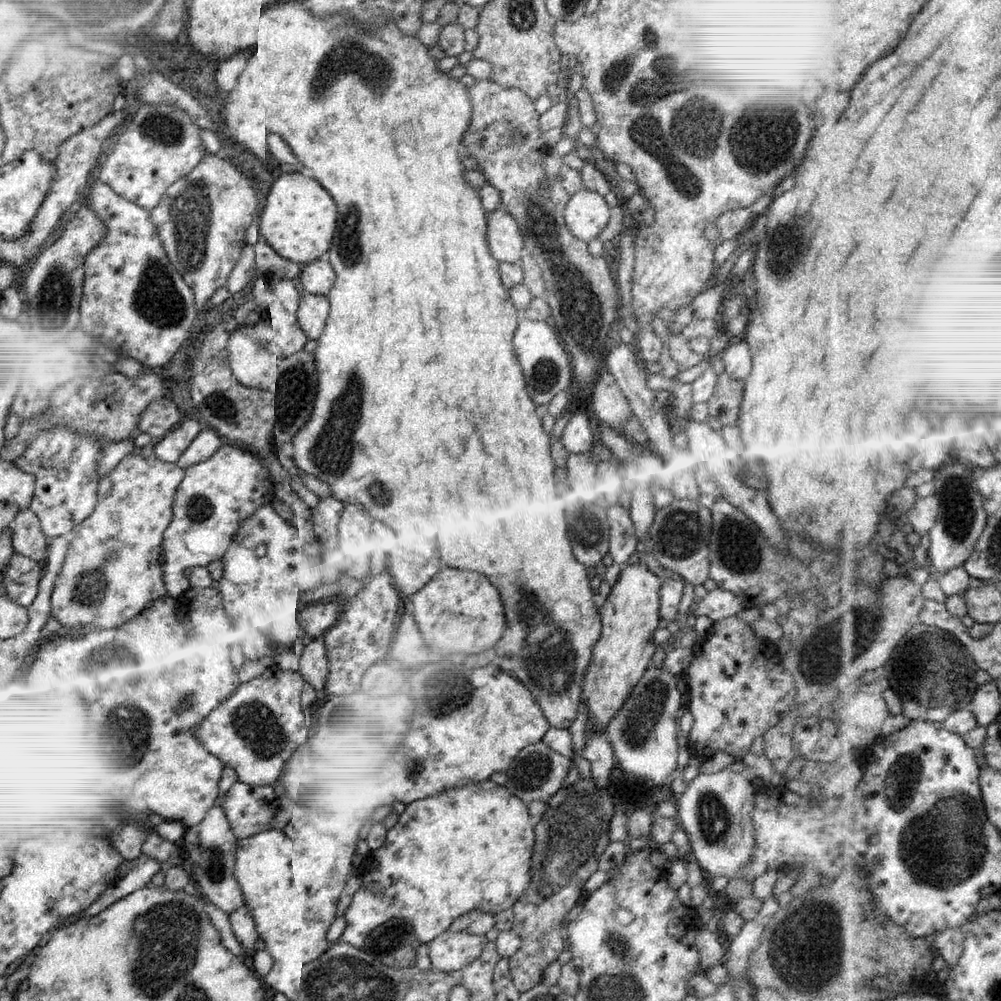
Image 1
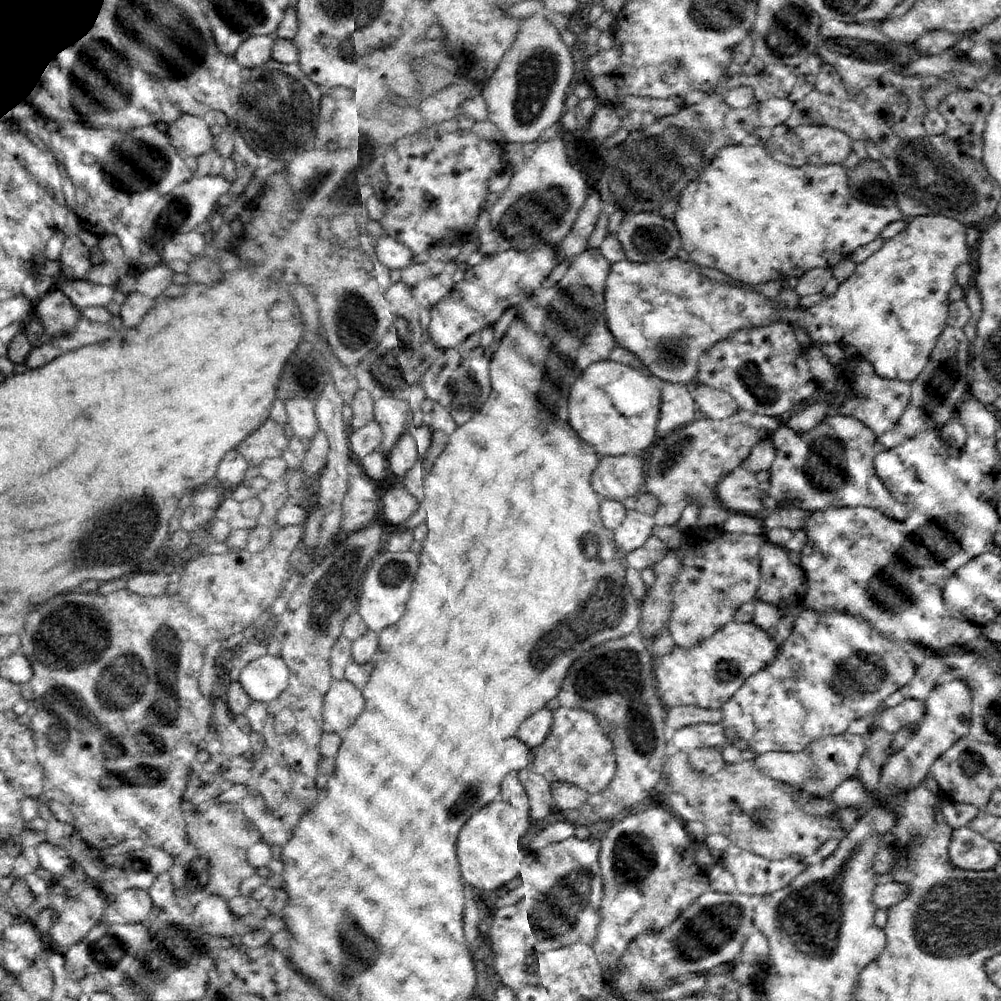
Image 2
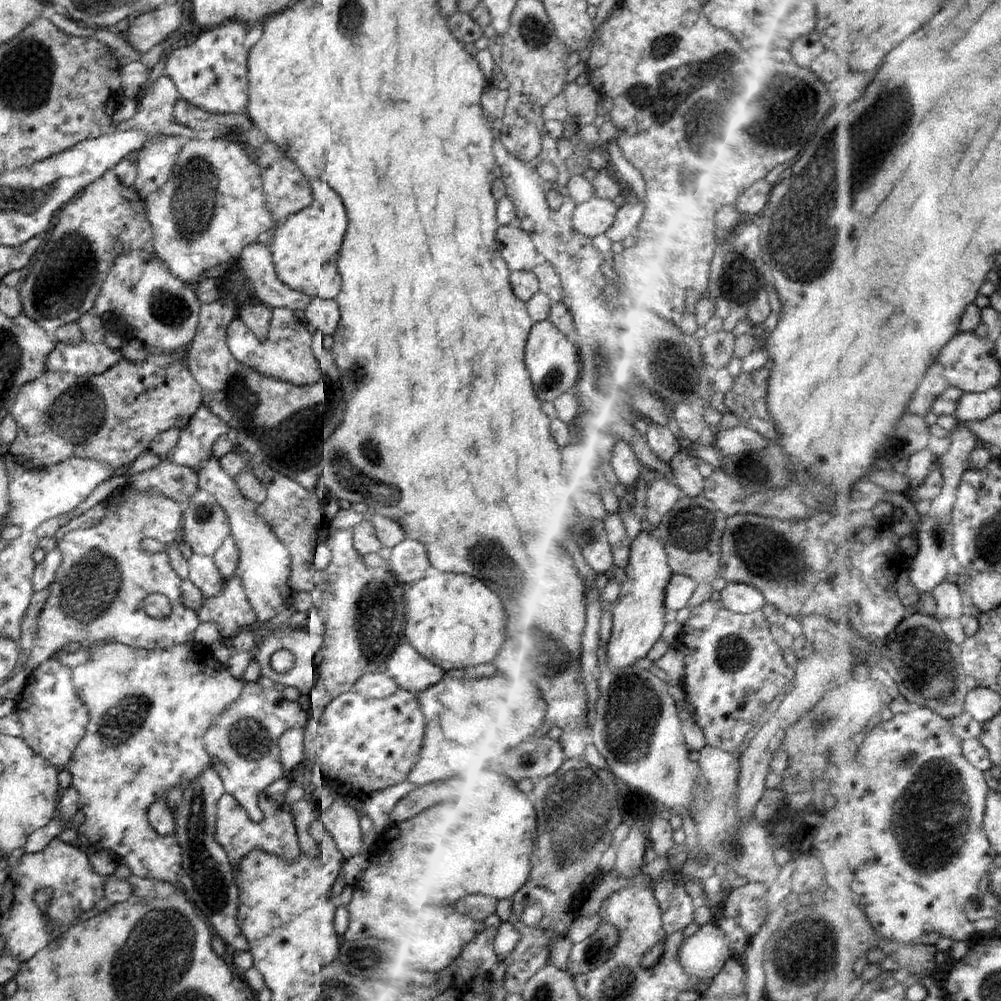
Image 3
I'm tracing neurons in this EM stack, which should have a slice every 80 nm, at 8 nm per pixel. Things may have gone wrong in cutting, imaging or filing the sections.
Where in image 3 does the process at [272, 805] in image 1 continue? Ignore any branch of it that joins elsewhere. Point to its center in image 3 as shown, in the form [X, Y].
[276, 834]

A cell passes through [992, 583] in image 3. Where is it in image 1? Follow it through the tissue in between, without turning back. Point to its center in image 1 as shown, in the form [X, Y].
[988, 604]

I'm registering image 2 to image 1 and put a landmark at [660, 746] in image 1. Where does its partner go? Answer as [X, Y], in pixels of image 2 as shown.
[535, 181]

